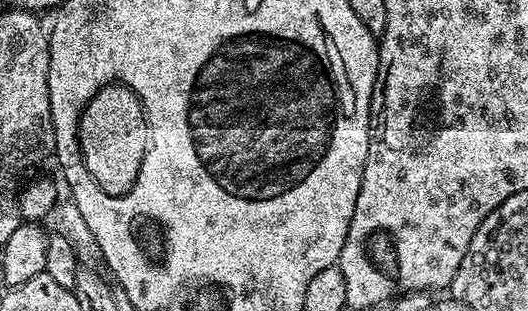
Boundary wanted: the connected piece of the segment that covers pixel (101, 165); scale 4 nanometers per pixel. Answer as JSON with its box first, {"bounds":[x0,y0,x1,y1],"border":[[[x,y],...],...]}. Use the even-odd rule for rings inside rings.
{"bounds":[79,83,150,196],"border":[[[123,83],[103,86],[83,110],[79,121],[82,158],[89,174],[106,195],[122,196],[132,190],[149,141],[150,129],[143,102]]]}

